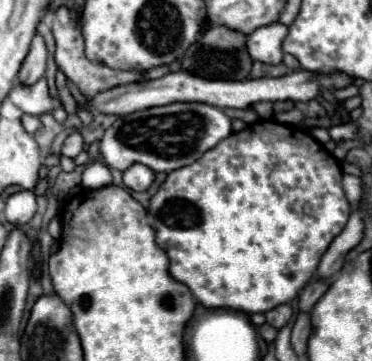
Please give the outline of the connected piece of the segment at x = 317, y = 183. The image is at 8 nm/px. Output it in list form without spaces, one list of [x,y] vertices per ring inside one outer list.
[[[257,120],[255,124],[247,126],[241,132],[233,132],[229,138],[225,138],[221,144],[217,144],[217,148],[205,152],[205,156],[201,156],[197,162],[169,172],[167,180],[161,184],[157,194],[151,198],[151,204],[149,204],[151,226],[157,230],[157,244],[167,252],[167,256],[171,260],[171,264],[169,264],[171,276],[175,280],[187,284],[189,290],[193,292],[193,296],[207,308],[229,308],[229,310],[239,310],[239,312],[247,312],[247,314],[257,314],[257,312],[269,312],[281,304],[291,302],[303,290],[303,286],[313,278],[321,256],[325,254],[325,250],[329,248],[333,238],[347,224],[351,206],[349,206],[345,190],[341,186],[341,178],[343,178],[343,172],[341,172],[339,162],[333,158],[333,154],[323,144],[319,144],[313,136],[309,136],[307,132],[301,132],[293,126],[285,126],[275,120]]]

